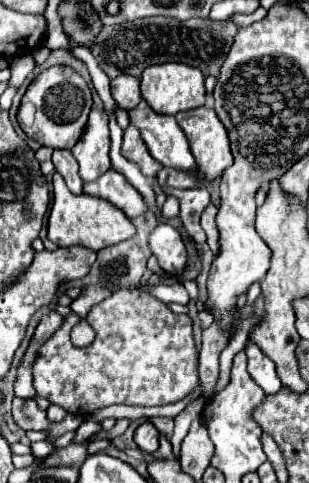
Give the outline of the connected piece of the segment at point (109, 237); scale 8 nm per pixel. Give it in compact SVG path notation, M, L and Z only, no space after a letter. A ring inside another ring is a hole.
M54 172L54 202L52 202L52 210L48 218L48 240L52 240L54 244L62 248L80 244L98 252L102 248L108 248L132 238L134 232L136 232L134 224L128 220L128 216L120 208L116 208L114 204L102 198L72 194L64 178L58 172Z

